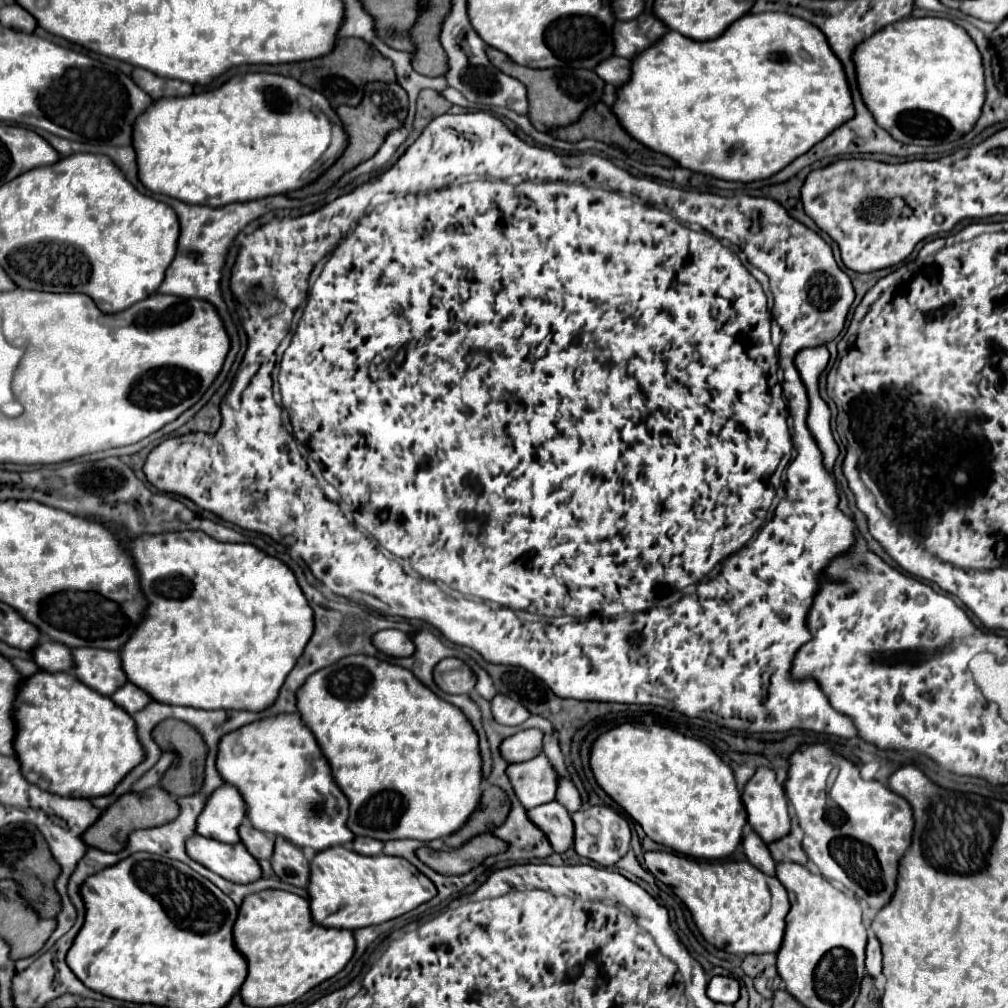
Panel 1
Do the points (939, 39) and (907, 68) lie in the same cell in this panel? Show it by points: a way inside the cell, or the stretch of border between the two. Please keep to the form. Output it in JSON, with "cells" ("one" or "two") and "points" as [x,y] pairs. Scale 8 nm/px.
{"cells":"one","points":[[910,40]]}

